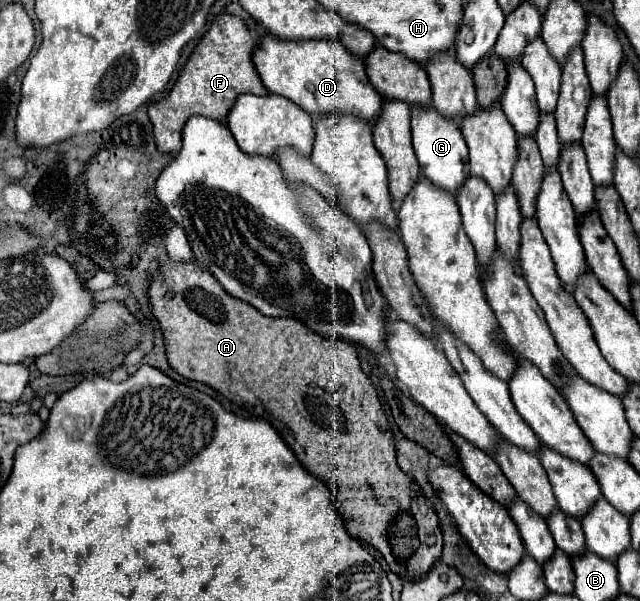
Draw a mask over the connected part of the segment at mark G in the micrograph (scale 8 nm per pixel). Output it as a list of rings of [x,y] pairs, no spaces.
[[[431,108],[429,112],[411,114],[411,132],[413,132],[413,148],[423,176],[439,190],[457,196],[463,182],[469,178],[467,148],[459,124],[449,124],[449,120],[441,120],[441,116],[437,116],[437,112],[433,112]]]

